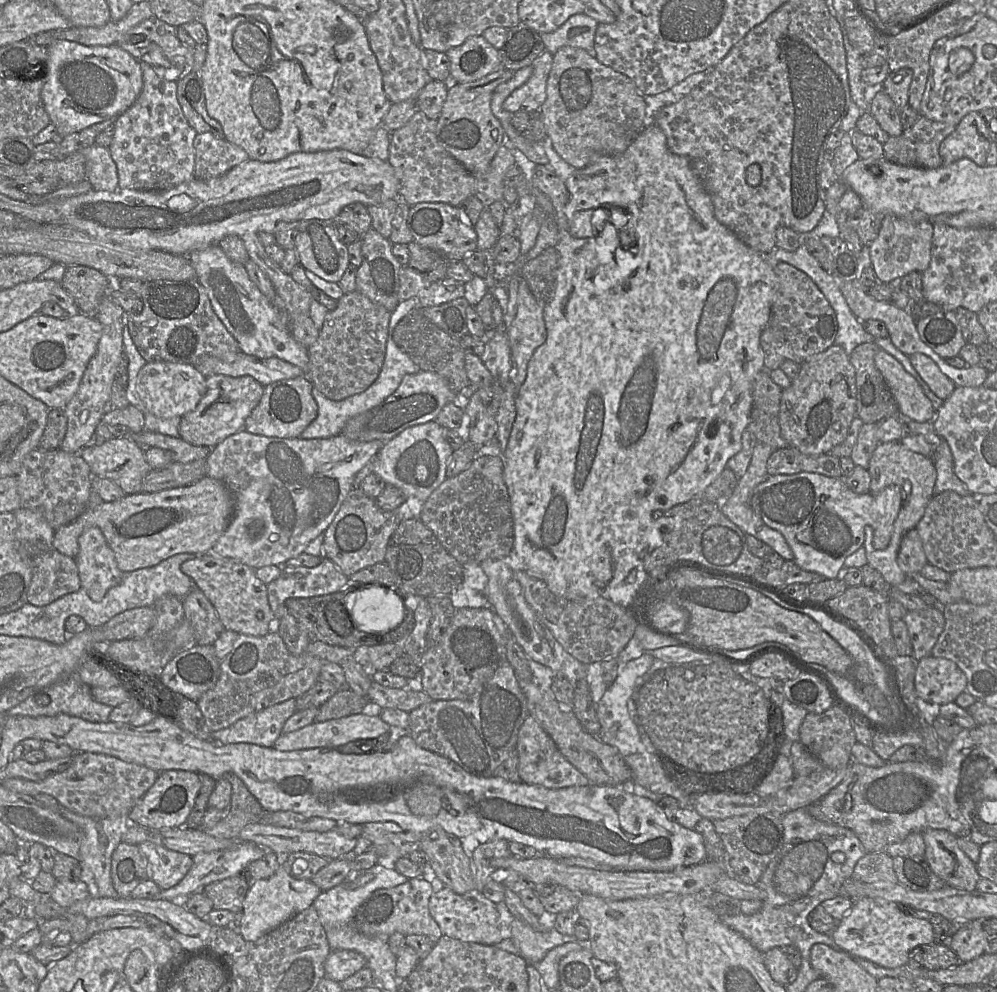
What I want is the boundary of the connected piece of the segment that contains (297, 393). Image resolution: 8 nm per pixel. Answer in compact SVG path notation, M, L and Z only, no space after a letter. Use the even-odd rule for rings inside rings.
M307 376L280 380L265 386L261 400L245 421L244 429L267 437L298 438L318 414L312 389L313 385Z

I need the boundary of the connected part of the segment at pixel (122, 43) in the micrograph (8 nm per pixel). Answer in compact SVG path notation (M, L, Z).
M155 15L142 21L121 36L116 45L130 53L138 61L147 63L158 76L178 82L193 71L194 49L185 46L177 36L177 28Z

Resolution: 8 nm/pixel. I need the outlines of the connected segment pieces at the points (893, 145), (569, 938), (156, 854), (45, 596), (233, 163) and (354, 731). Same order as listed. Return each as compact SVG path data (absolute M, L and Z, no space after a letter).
M919 116L916 123L900 136L889 137L883 144L884 157L898 165L917 168L940 168L941 142L956 126Z
M519 919L510 924L510 937L528 964L540 962L553 948L568 942L577 942L575 935L563 935L554 928L539 932Z
M145 841L138 846L147 859L147 878L162 890L177 885L193 864L192 856L154 842Z
M56 549L34 555L27 603L39 607L47 606L80 588L81 581L74 558L63 555Z
M211 132L198 133L194 139L194 148L194 175L201 180L222 176L249 159L243 148Z
M370 706L369 709L364 709L360 714L331 719L324 722L315 721L299 730L286 734L282 733L277 738L274 747L279 751L294 751L323 747L337 748L346 743L360 739L375 739L389 732L391 729L392 728L379 717L378 710Z

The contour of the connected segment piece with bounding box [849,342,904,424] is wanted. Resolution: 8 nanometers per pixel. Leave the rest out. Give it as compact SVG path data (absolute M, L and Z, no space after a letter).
M867 342L859 344L849 355L856 377L856 415L866 424L880 423L890 417L896 417L904 424L896 400L875 365L874 357L879 349L881 348L875 342Z

